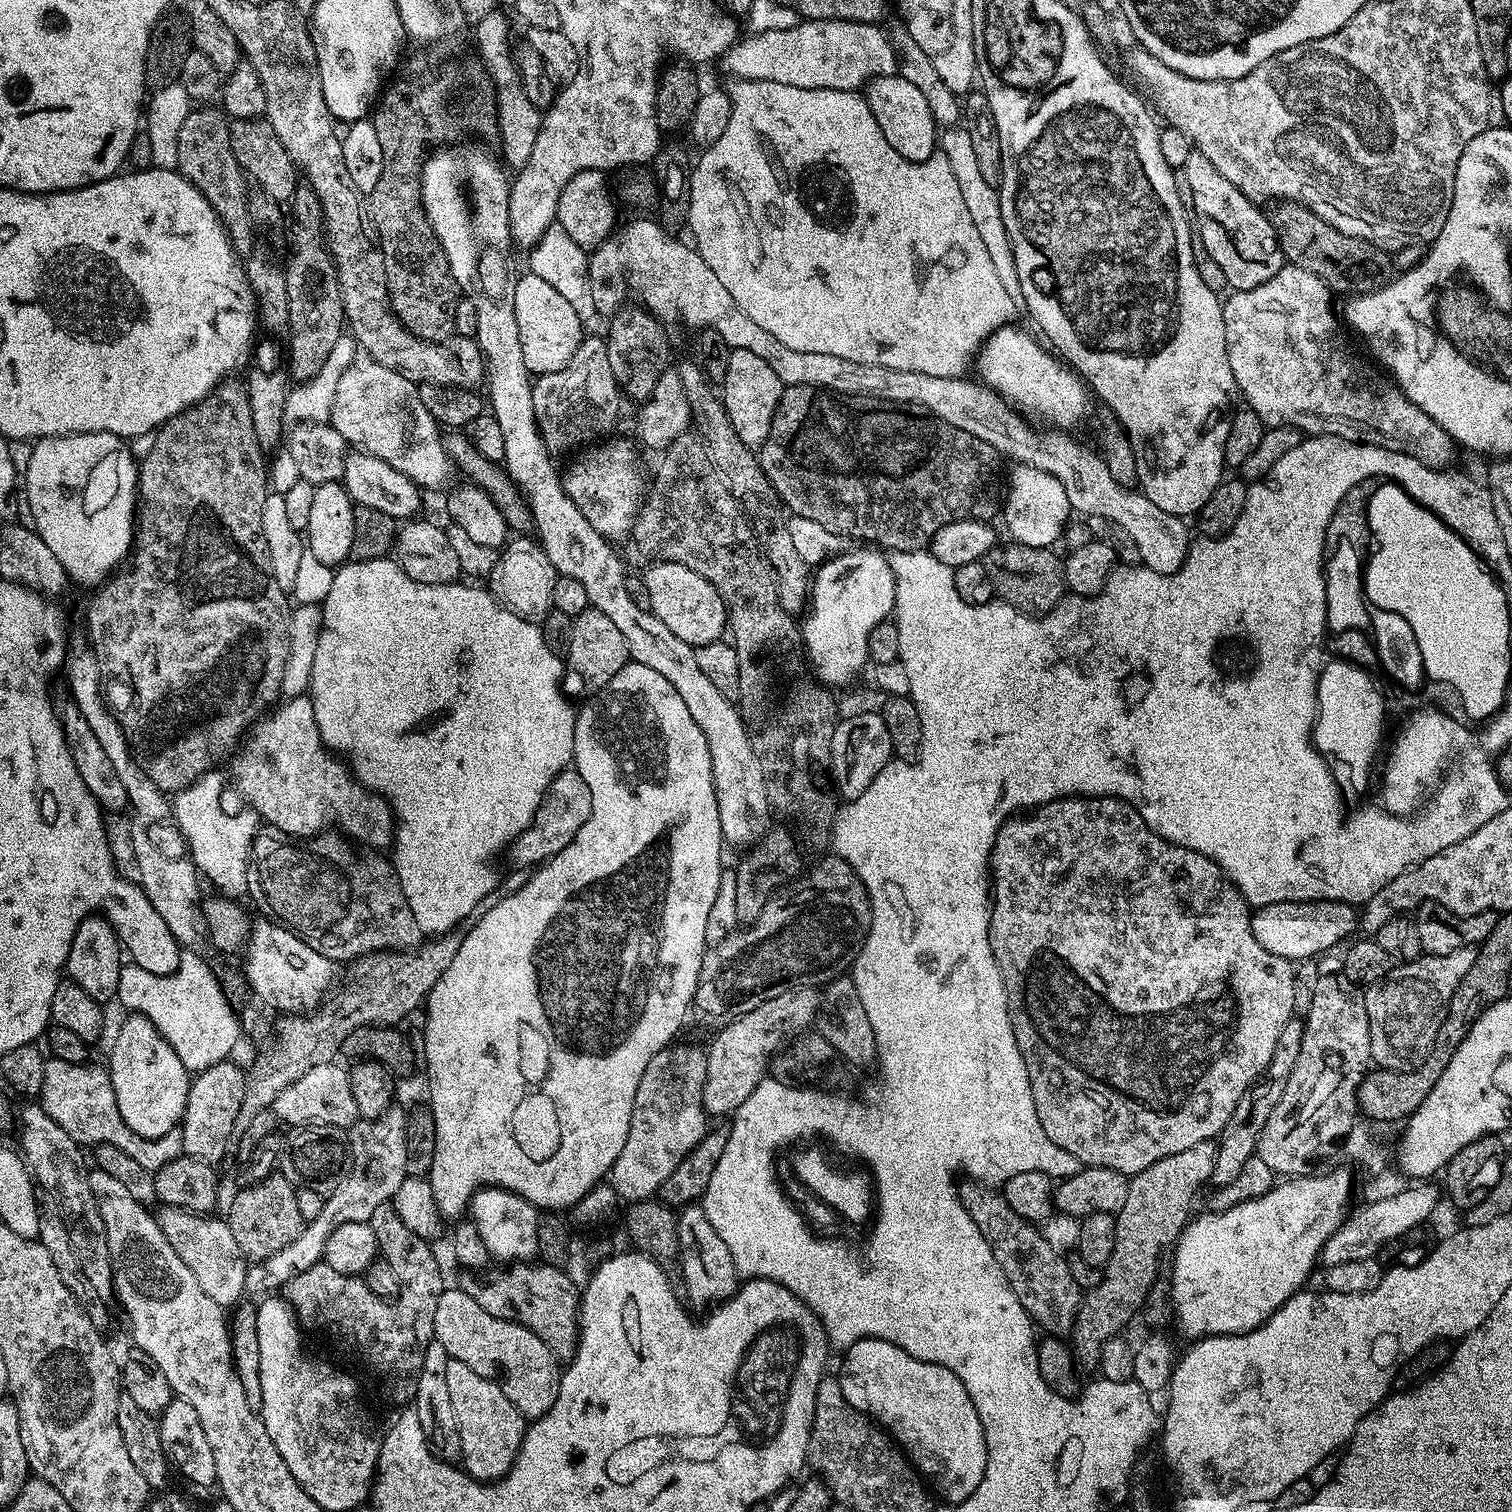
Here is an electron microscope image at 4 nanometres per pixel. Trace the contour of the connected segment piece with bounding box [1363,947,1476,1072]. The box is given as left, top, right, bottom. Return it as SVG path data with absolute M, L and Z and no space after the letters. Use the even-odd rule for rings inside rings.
M1475 947L1441 956L1424 954L1409 964L1396 964L1388 975L1363 989L1370 1026L1370 1047L1374 1050L1372 1064L1376 1068L1399 1072L1419 1068L1426 1054L1430 1054L1434 1038L1438 1038L1438 1030L1448 1013L1450 998L1454 998L1454 990L1458 990L1458 982L1466 978L1466 970L1474 966L1475 957Z

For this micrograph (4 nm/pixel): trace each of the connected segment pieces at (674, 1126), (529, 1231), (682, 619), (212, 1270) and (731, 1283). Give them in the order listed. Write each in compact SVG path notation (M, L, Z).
M673 1043L654 1054L654 1058L650 1058L650 1066L646 1066L646 1074L642 1074L642 1082L638 1082L638 1094L634 1094L634 1110L630 1114L630 1134L610 1173L610 1185L621 1201L649 1199L659 1189L660 1181L670 1178L678 1162L682 1162L682 1158L686 1158L686 1154L690 1154L690 1150L694 1150L694 1146L698 1146L698 1142L702 1142L702 1138L710 1131L710 1117L704 1110L708 1062L705 1049L680 1043Z
M481 1188L472 1195L470 1216L493 1261L532 1262L537 1259L538 1209L526 1198L505 1188Z
M674 562L649 564L643 569L642 579L646 586L646 594L650 594L647 607L660 619L668 629L682 642L693 646L714 644L725 635L728 627L728 605L714 590L702 574L694 574L690 566L682 566Z
M163 1205L159 1210L156 1214L159 1228L182 1262L190 1267L198 1286L220 1307L230 1308L239 1303L245 1295L248 1262L238 1249L238 1242L235 1241L227 1221L222 1218L218 1220L215 1216L182 1211L168 1205Z
M699 1203L689 1204L679 1209L676 1218L676 1233L678 1234L678 1273L684 1279L683 1295L688 1295L687 1303L693 1309L711 1309L713 1306L729 1300L738 1287L738 1273L734 1266L734 1258L730 1258L730 1250L726 1250L726 1242L718 1235L718 1230L710 1226L703 1207Z

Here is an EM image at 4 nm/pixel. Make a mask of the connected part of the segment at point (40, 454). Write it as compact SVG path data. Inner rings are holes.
M79 432L77 436L45 436L43 440L35 441L32 445L33 454L30 457L29 469L22 475L22 488L28 491L28 504L32 507L32 520L35 531L40 533L42 542L50 546L50 550L62 562L64 571L68 573L69 581L77 580L80 584L99 586L117 571L127 561L134 543L134 525L136 523L136 481L138 479L138 461L132 455L129 441L122 436L109 432Z

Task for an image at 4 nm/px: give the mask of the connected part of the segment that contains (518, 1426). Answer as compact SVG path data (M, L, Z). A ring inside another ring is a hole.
M449 1359L446 1366L446 1383L450 1390L450 1406L454 1406L454 1418L458 1418L458 1430L462 1438L463 1467L468 1475L481 1482L502 1480L516 1460L520 1443L526 1431L525 1417L502 1394L500 1387L490 1378L470 1370L470 1366Z

